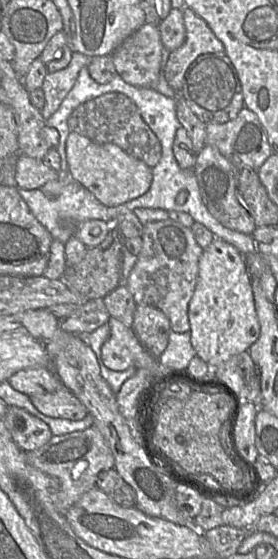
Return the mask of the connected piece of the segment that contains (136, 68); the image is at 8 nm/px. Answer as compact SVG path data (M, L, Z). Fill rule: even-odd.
M145 23L126 38L111 57L116 74L124 81L151 88L161 74L164 51L158 26Z

